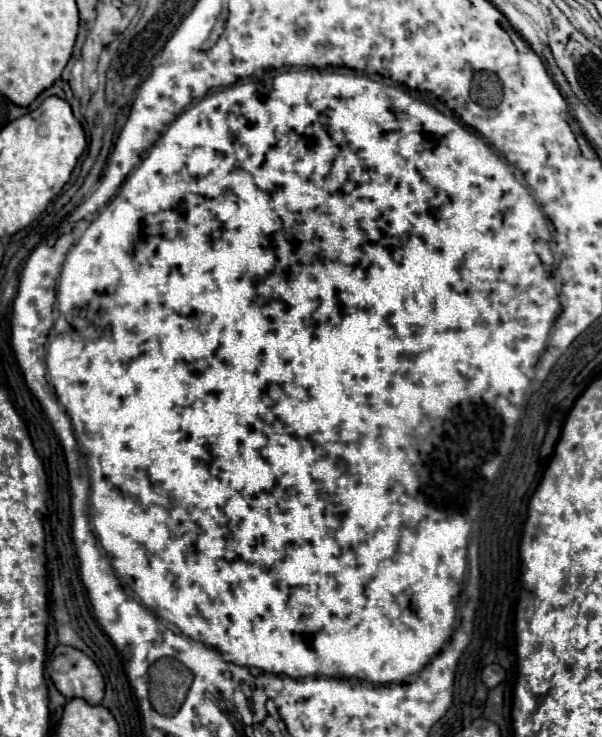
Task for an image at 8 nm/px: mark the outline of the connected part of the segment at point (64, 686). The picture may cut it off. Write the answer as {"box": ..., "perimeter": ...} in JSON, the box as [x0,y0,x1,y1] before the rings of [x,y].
{"box":[48,646,104,704],"perimeter":[[[56,646],[48,660],[48,674],[66,698],[82,698],[88,704],[100,704],[104,698],[104,678],[98,666],[72,646]]]}

